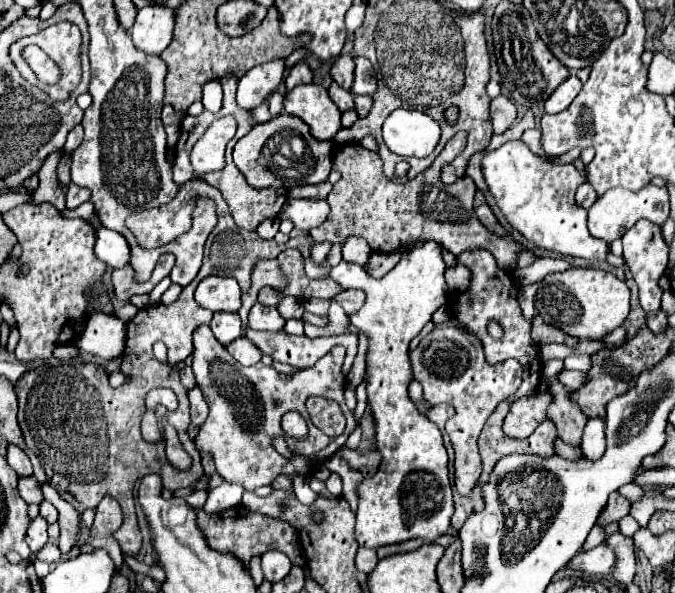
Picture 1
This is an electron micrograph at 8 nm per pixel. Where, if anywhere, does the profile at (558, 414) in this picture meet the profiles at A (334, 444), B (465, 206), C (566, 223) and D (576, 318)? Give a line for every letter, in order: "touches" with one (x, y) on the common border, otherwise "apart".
A: apart
B: apart
C: apart
D: apart

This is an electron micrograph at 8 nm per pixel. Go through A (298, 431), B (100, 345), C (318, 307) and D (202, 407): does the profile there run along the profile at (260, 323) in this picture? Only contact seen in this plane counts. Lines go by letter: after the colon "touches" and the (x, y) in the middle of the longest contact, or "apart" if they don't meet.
A: apart
B: apart
C: apart
D: apart

